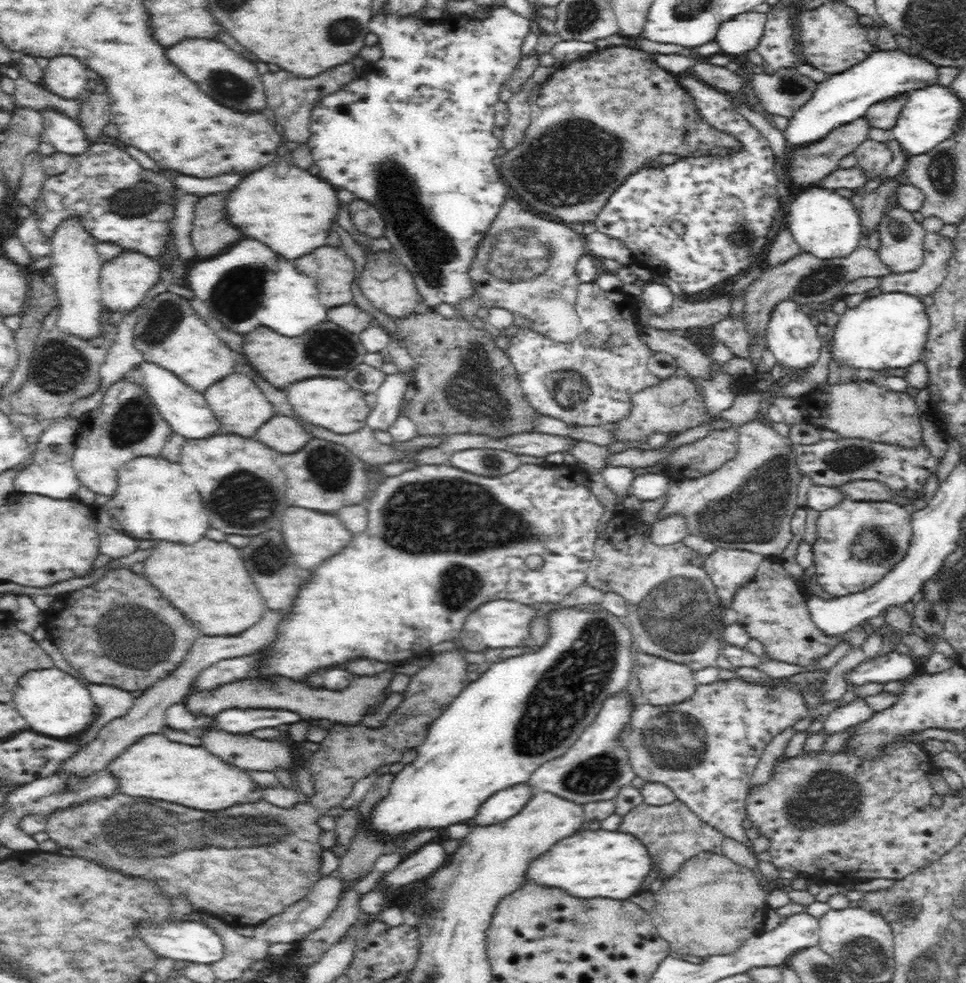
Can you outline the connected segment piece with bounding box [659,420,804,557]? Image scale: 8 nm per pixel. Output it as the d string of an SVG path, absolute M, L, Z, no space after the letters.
M752 420L736 428L738 452L720 468L696 479L665 480L666 504L659 518L673 512L690 517L690 533L705 536L719 547L750 550L768 557L777 556L790 542L789 521L800 507L800 459L789 441L766 423Z

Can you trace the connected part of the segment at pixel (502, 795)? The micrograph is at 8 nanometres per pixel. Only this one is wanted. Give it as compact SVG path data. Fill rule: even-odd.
M525 784L496 792L486 802L480 804L469 819L472 820L474 826L482 828L504 824L506 820L524 808L532 794L533 791Z

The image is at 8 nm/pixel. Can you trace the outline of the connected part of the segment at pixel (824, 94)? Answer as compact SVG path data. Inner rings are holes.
M876 51L854 68L836 75L829 75L817 83L812 96L788 119L788 126L782 132L784 146L789 151L803 151L814 144L822 143L842 126L865 117L867 111L877 102L896 93L910 91L936 84L936 67L925 60L910 56L905 52Z

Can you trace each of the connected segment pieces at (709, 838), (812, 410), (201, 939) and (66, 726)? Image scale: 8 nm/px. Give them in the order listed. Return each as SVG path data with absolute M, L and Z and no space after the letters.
M678 799L656 806L640 803L621 817L615 831L633 836L644 845L650 859L652 874L656 874L656 880L662 883L676 876L688 862L688 858L704 852L723 854L721 844L725 836L698 818Z
M854 378L847 382L824 381L816 389L798 398L798 407L803 410L806 421L820 430L832 430L842 438L866 438L872 441L885 443L902 443L904 445L917 445L921 440L920 414L915 399L906 391L897 392L882 386L879 380Z
M200 921L184 922L184 924L164 924L160 927L160 932L152 932L148 928L148 932L144 932L144 939L148 939L148 943L152 947L156 947L156 953L162 957L172 958L174 960L190 960L198 964L218 964L227 956L227 948L224 947L222 937L211 928L208 928Z
M56 668L25 672L16 687L14 704L14 708L20 710L20 714L26 718L30 730L52 739L74 738L86 731L98 716L94 712L97 704L94 704L90 690L78 682L76 677Z

